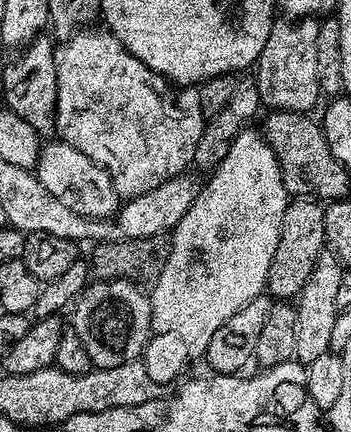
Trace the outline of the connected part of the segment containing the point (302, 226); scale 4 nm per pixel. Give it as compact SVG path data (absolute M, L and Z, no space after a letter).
M296 197L287 204L284 223L280 231L280 243L276 243L276 255L272 255L272 267L268 271L265 292L274 299L294 299L302 292L308 275L316 268L316 259L327 248L323 202L313 197Z

